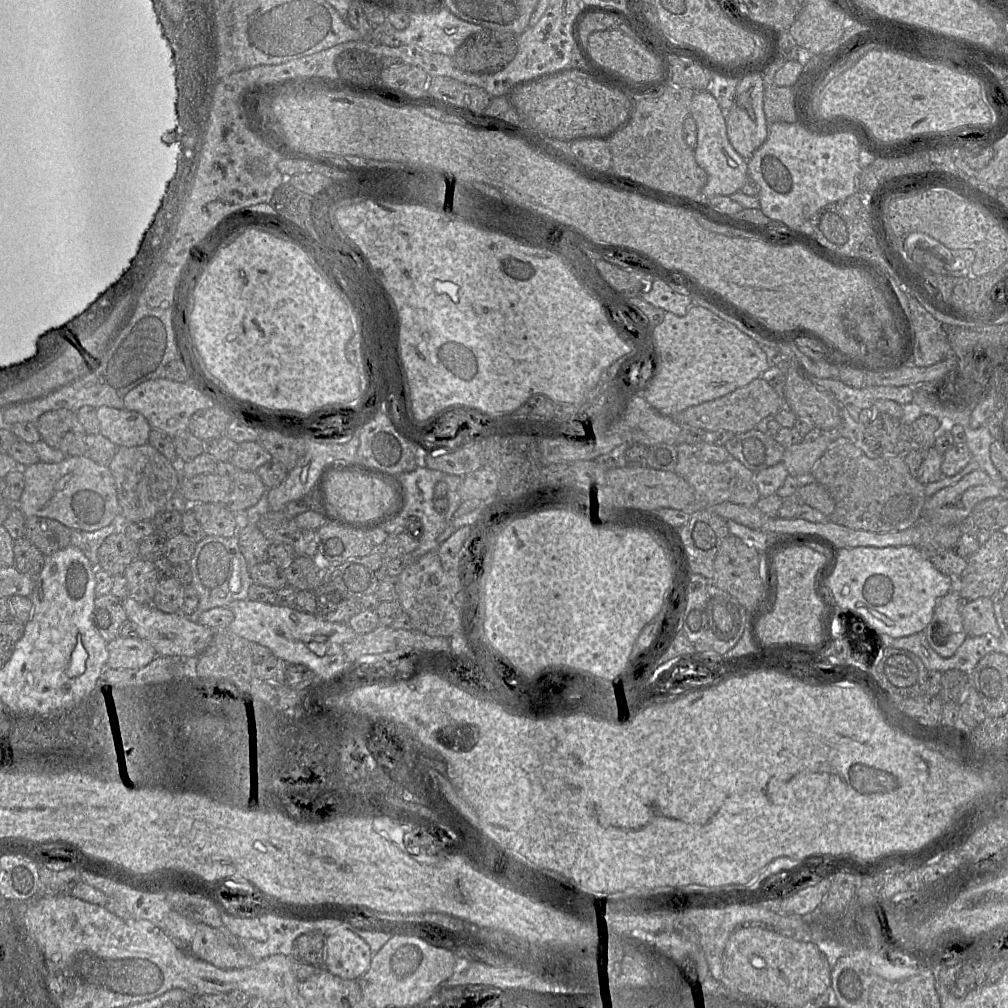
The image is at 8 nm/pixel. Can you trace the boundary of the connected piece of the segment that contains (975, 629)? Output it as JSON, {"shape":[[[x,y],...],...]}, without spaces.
{"shape":[[[991,597],[963,601],[960,607],[960,615],[967,636],[997,635],[997,622]]]}

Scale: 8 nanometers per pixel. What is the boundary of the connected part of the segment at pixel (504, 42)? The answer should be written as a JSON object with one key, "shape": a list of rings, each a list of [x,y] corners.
{"shape":[[[483,29],[468,37],[452,58],[456,66],[464,71],[494,73],[514,59],[519,36]]]}

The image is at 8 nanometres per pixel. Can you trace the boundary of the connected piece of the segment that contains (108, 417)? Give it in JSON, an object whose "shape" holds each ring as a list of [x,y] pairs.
{"shape":[[[100,407],[96,409],[99,433],[119,447],[134,447],[148,443],[152,430],[143,415],[136,411]]]}

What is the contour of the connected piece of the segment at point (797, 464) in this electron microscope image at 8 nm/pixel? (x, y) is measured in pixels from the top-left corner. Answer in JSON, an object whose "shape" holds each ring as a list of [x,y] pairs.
{"shape":[[[840,430],[815,431],[812,436],[804,436],[801,443],[786,447],[781,463],[789,475],[809,477],[830,443],[838,438]]]}

